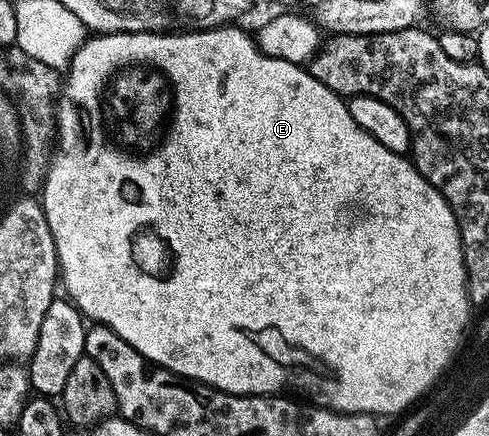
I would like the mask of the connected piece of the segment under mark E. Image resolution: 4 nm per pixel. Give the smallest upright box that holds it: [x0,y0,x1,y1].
[39,25,470,416]

